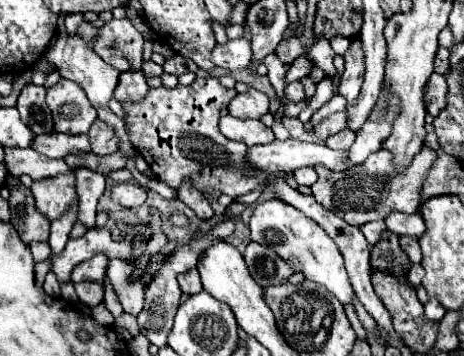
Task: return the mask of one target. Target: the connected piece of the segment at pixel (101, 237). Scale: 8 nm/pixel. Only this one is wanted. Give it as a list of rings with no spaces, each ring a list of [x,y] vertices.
[[[107,222],[103,228],[91,228],[81,238],[69,238],[65,250],[59,256],[51,256],[51,272],[57,276],[59,284],[71,282],[71,270],[75,264],[93,258],[103,252],[109,258],[129,258],[131,240],[133,240],[133,224],[123,222]]]

